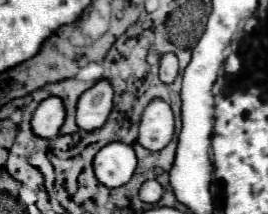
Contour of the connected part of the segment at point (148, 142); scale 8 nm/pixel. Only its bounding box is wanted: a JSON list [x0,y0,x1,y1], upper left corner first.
[139,99,173,151]

